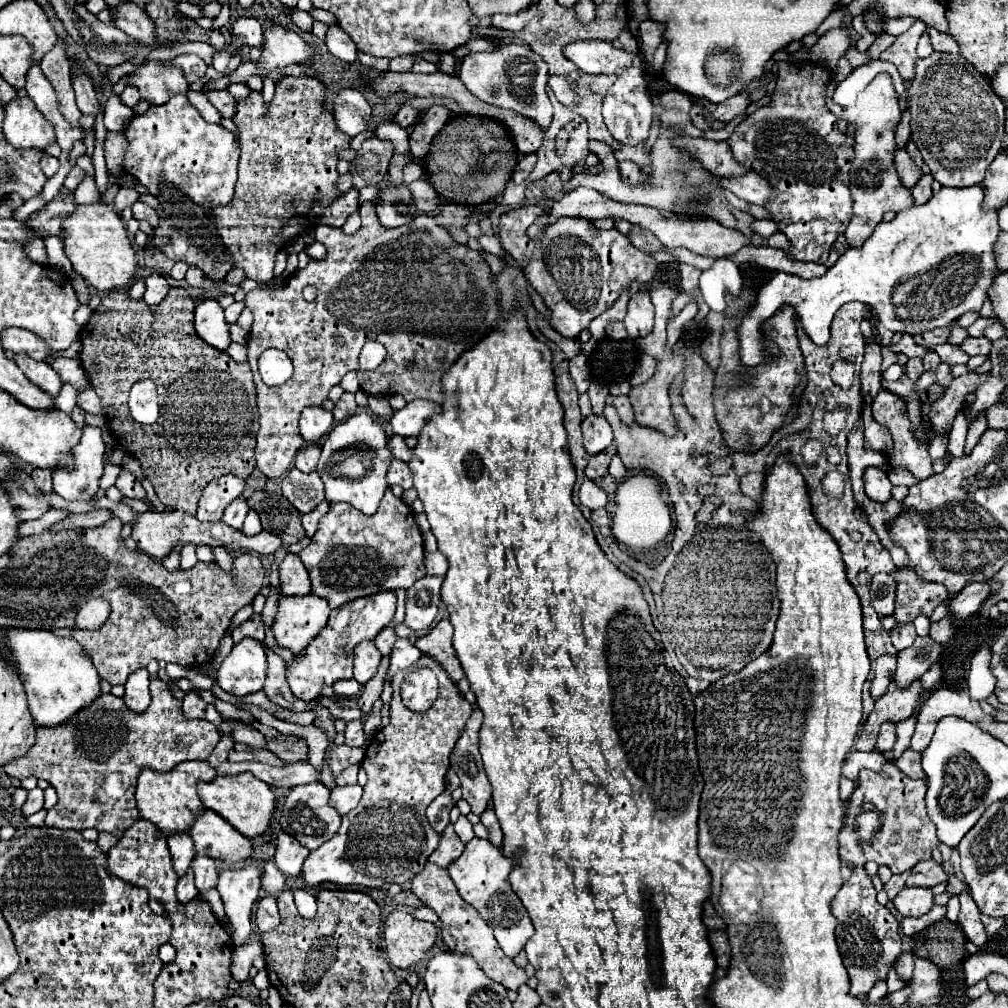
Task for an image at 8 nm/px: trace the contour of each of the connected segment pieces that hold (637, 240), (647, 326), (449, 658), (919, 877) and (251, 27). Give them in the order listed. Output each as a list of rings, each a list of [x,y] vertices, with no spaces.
[[[635,224],[632,225],[632,229],[628,237],[636,248],[646,253],[660,252],[664,249],[661,242],[652,232],[644,230]]]
[[[638,290],[630,298],[624,326],[628,330],[628,336],[632,336],[632,338],[640,338],[640,336],[646,336],[652,332],[652,328],[654,328],[654,306],[652,306],[646,290]]]
[[[440,620],[426,636],[418,638],[416,646],[422,654],[428,654],[436,662],[440,662],[444,672],[454,682],[464,678],[464,672],[462,672],[460,662],[456,658],[456,652],[452,648],[452,624],[450,624],[450,620]]]
[[[926,860],[926,862],[918,862],[912,870],[910,870],[910,876],[906,880],[906,888],[912,888],[912,886],[926,886],[926,888],[932,888],[940,882],[948,880],[946,872],[942,870],[940,864],[936,864],[934,860]]]
[[[242,16],[234,22],[232,26],[232,44],[236,48],[240,46],[262,46],[262,26],[256,18],[252,16]]]

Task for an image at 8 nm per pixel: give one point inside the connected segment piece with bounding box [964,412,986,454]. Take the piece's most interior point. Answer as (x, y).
(978, 426)

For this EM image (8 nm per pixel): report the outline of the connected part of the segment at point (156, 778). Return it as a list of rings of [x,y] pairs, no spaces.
[[[192,760],[182,762],[174,770],[158,772],[152,768],[142,768],[138,776],[136,786],[136,806],[140,810],[140,816],[154,826],[158,826],[162,832],[186,832],[188,824],[192,822],[192,812],[204,810],[200,798],[196,796],[196,782],[198,780],[212,780],[216,776],[216,770],[206,760]]]

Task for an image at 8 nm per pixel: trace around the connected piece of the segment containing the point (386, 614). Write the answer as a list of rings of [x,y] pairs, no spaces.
[[[384,590],[374,596],[364,596],[360,600],[352,600],[344,604],[344,608],[336,608],[320,632],[316,640],[308,646],[308,652],[300,658],[296,658],[294,666],[286,670],[288,684],[294,692],[294,696],[302,700],[312,700],[320,696],[322,684],[332,684],[334,680],[340,678],[352,678],[352,656],[354,656],[354,646],[360,644],[362,640],[372,640],[382,628],[386,628],[396,612],[396,592],[394,590]]]

